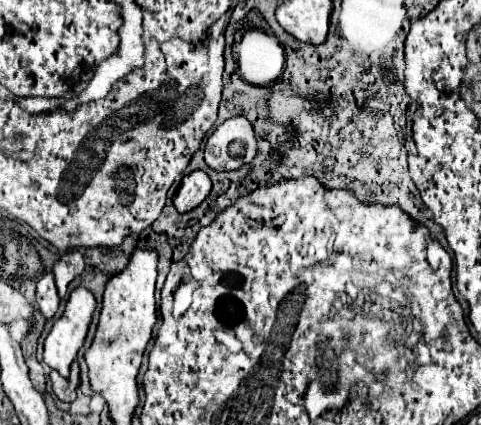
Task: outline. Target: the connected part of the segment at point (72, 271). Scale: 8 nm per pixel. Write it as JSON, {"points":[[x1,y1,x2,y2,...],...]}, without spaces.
{"points":[[68,250,60,256,60,260,54,264,52,272,56,278,56,286,58,286,58,294,60,298,66,296,66,288,68,284,80,276,84,270,84,256,78,250]]}

